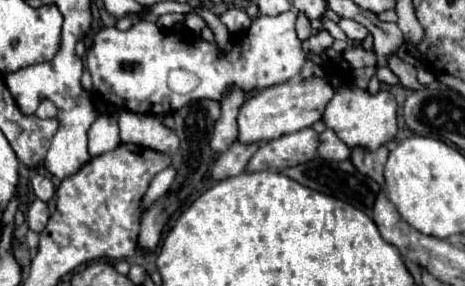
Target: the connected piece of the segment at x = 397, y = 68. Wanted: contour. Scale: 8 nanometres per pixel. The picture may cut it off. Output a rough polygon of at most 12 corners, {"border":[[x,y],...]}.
{"border":[[389,57],[389,69],[401,79],[407,89],[423,87],[417,81],[417,67]]}

